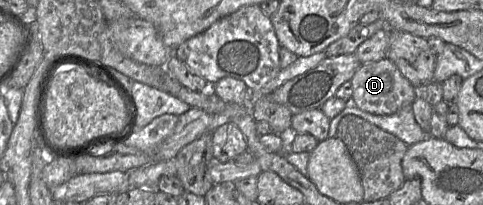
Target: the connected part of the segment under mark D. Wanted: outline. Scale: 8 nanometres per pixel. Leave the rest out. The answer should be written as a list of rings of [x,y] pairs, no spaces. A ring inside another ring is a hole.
[[[387,57],[375,62],[367,62],[360,65],[351,79],[353,89],[351,102],[359,109],[380,116],[395,114],[406,106],[412,105],[420,96],[399,68]]]

